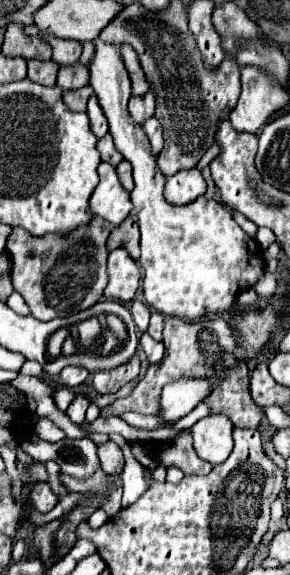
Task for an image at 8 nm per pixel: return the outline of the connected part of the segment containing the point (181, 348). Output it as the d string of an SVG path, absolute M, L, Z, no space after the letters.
M166 319L164 325L164 339L162 339L166 353L158 365L150 365L138 387L132 391L132 395L124 399L116 399L112 405L102 407L100 415L122 415L128 411L142 413L142 415L156 415L160 411L160 393L162 387L178 381L182 377L186 379L206 379L210 381L212 389L210 395L204 399L204 403L210 407L210 411L216 411L212 415L226 415L234 427L240 429L256 429L264 423L266 413L260 405L256 405L250 397L250 381L248 381L248 365L242 359L234 357L234 351L238 347L234 329L224 319L214 321L202 321L202 323L186 323L180 319Z

